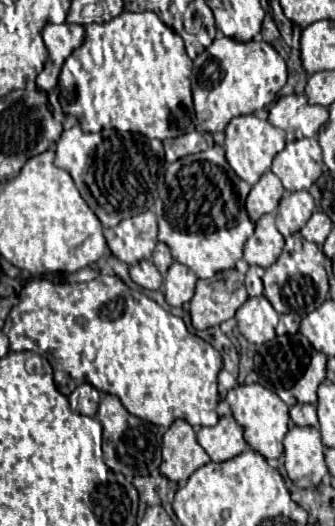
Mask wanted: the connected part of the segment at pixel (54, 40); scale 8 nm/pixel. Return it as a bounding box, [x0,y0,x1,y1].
[36,24,84,92]

